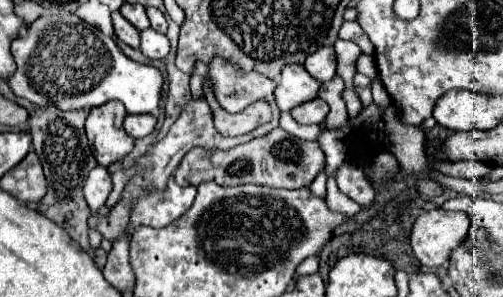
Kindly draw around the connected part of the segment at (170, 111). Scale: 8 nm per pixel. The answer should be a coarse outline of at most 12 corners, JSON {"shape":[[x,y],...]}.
{"shape":[[168,20],[171,44],[167,65],[165,123],[155,141],[167,135],[191,99],[189,75],[175,67],[179,27]]}

